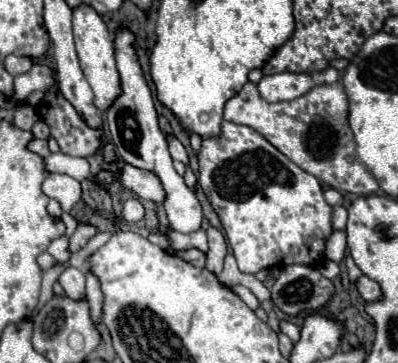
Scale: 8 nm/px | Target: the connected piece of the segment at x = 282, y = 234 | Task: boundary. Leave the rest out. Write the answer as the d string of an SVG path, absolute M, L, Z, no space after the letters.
M223 122L219 138L205 138L199 152L199 186L211 202L225 230L227 244L237 258L237 266L245 274L273 266L319 266L325 260L325 244L333 234L333 206L323 198L321 182L293 164L273 144L249 126Z

